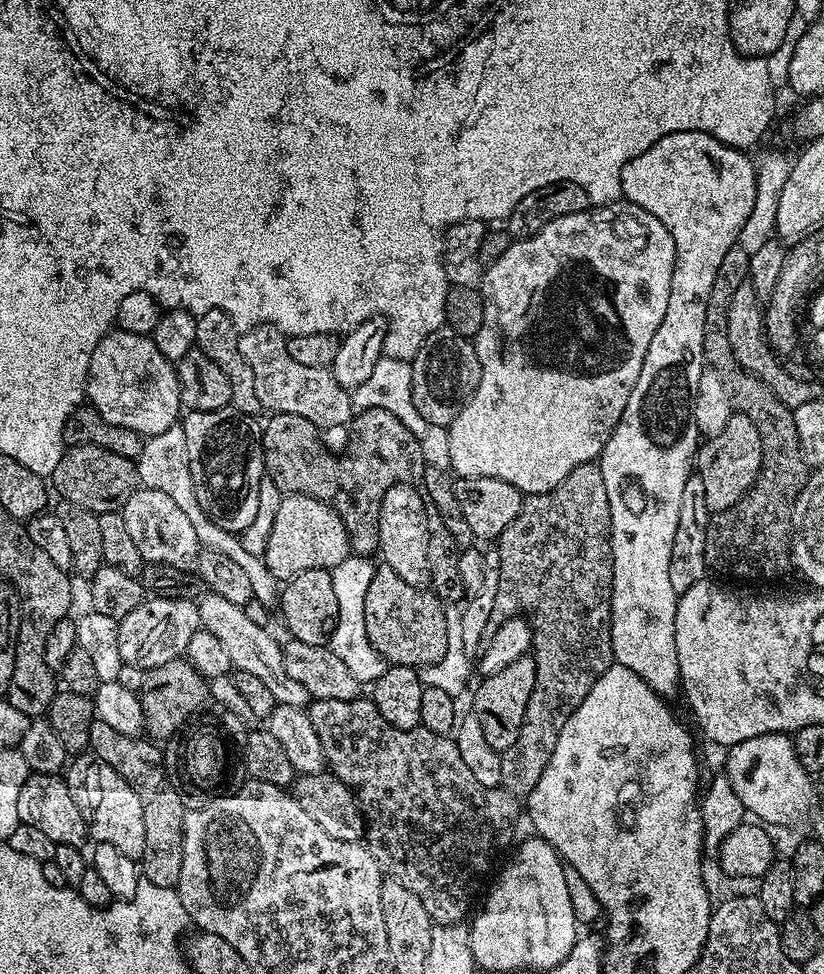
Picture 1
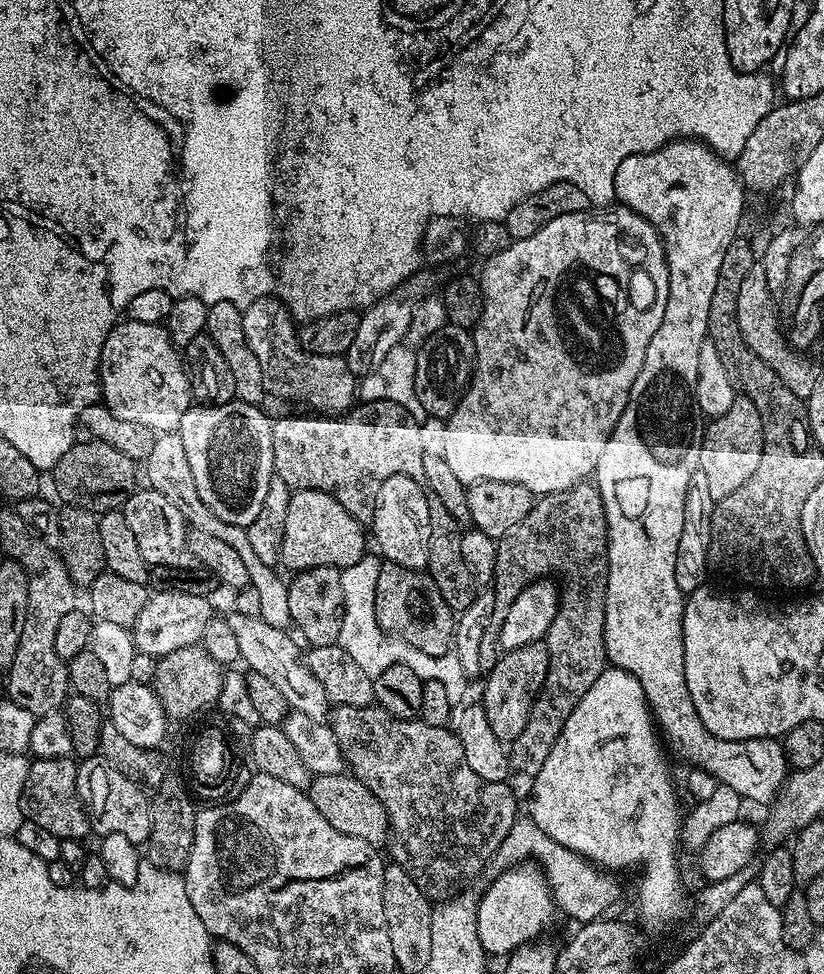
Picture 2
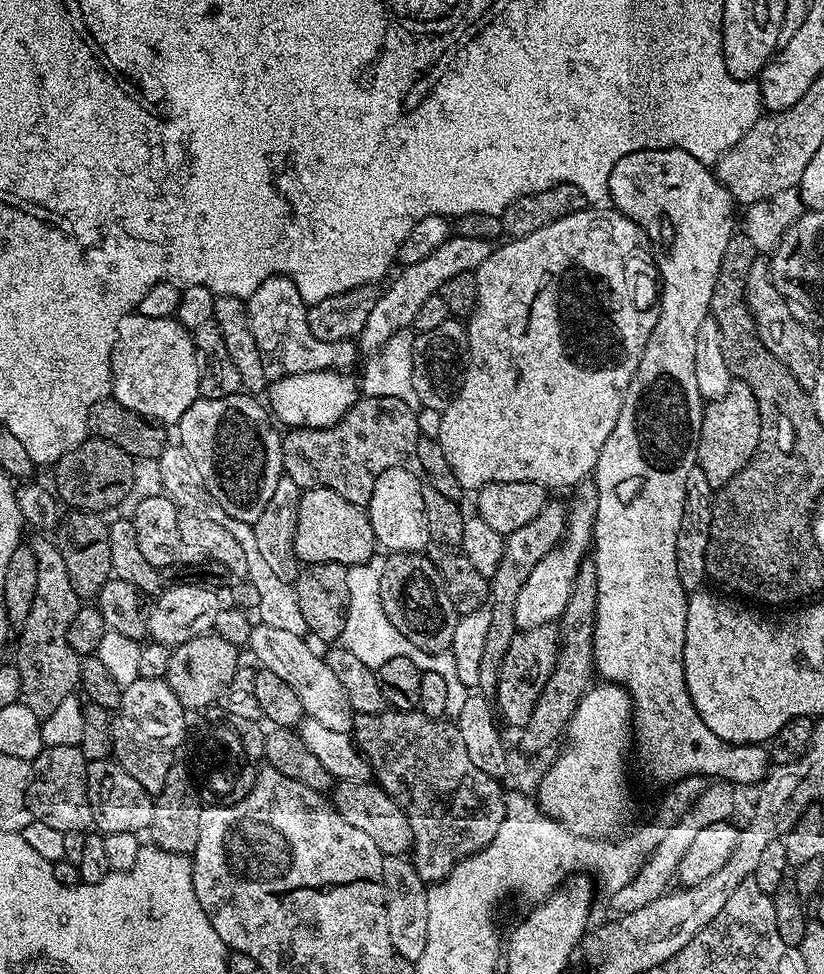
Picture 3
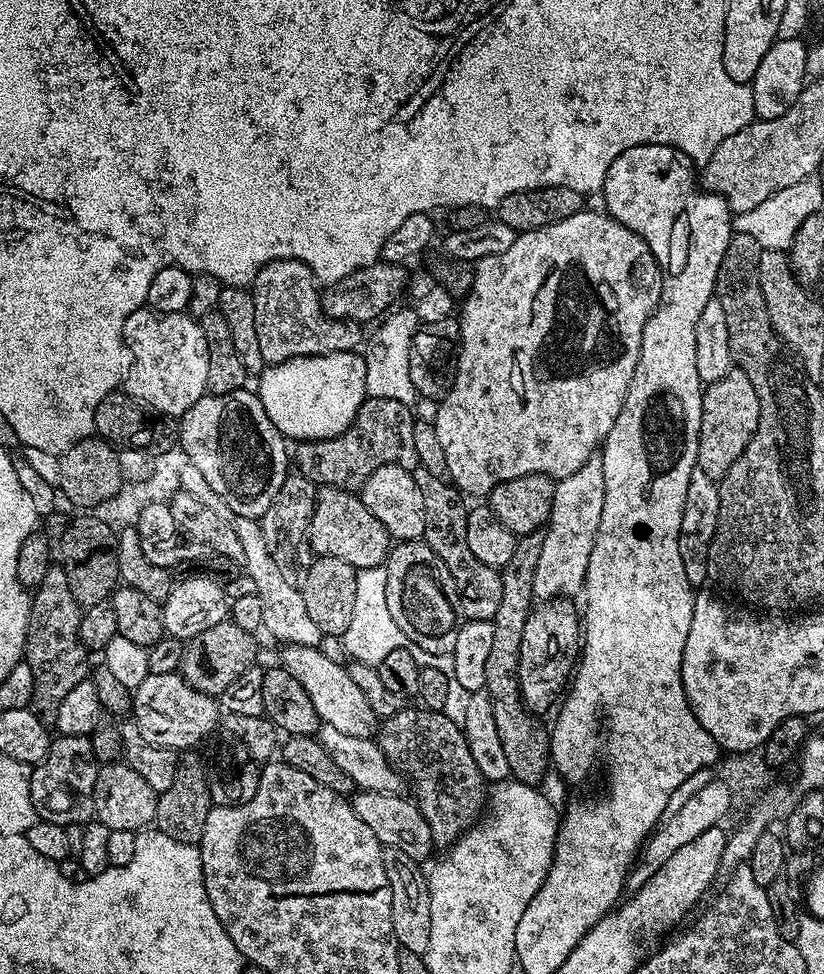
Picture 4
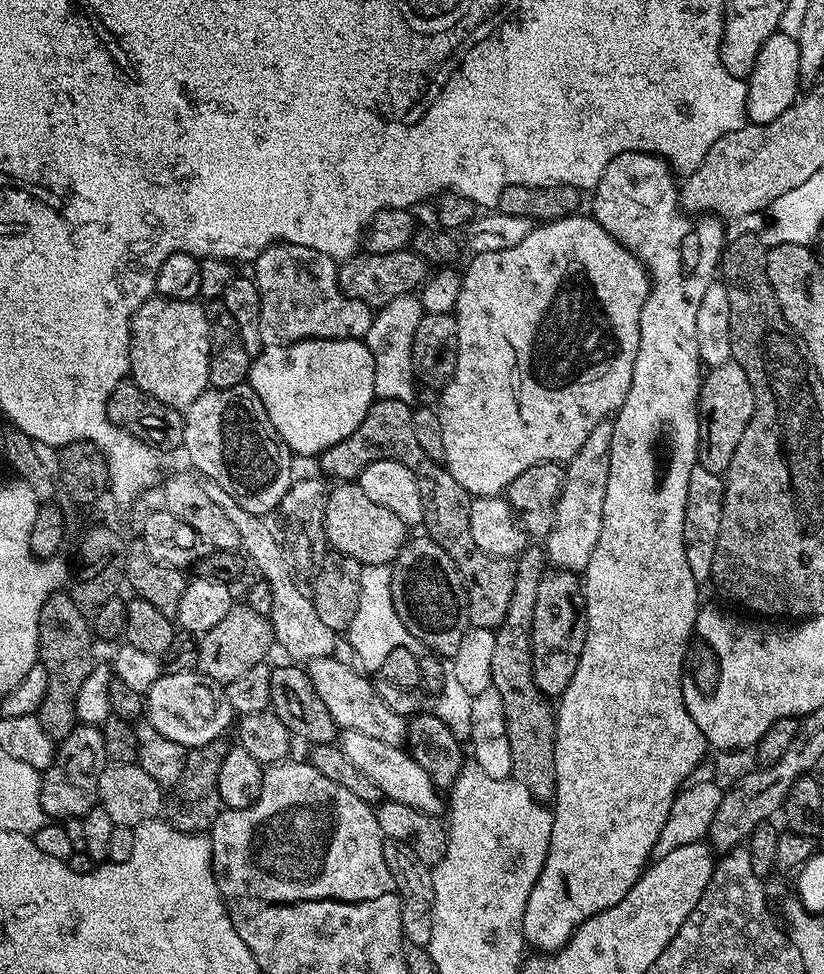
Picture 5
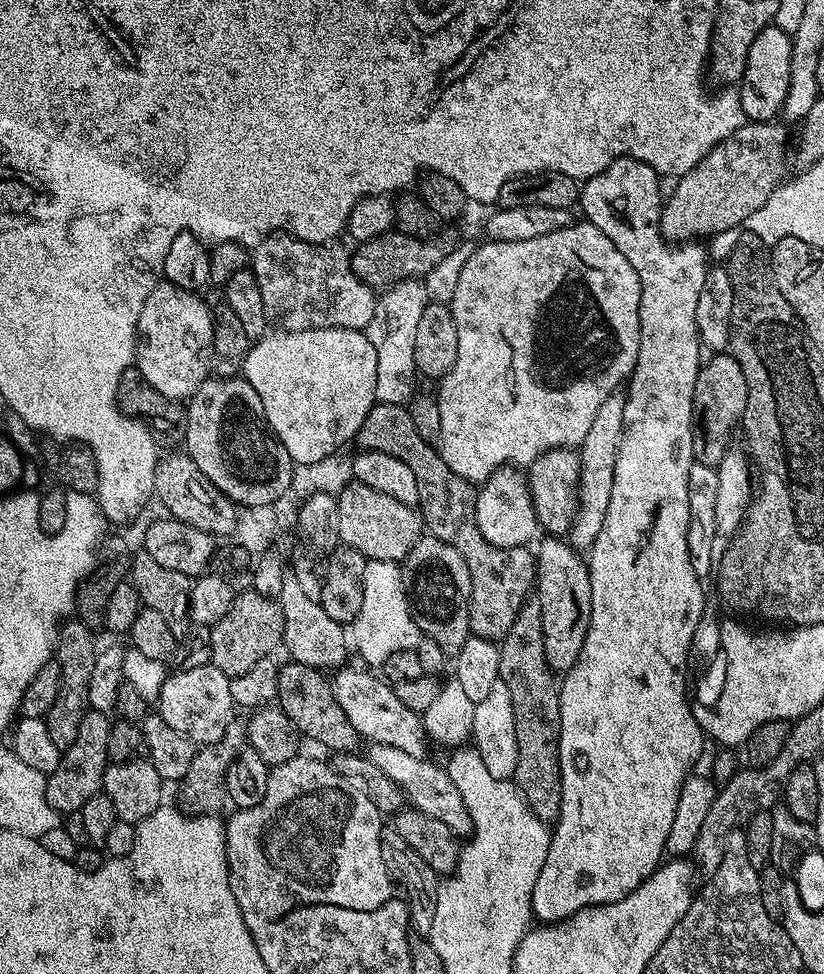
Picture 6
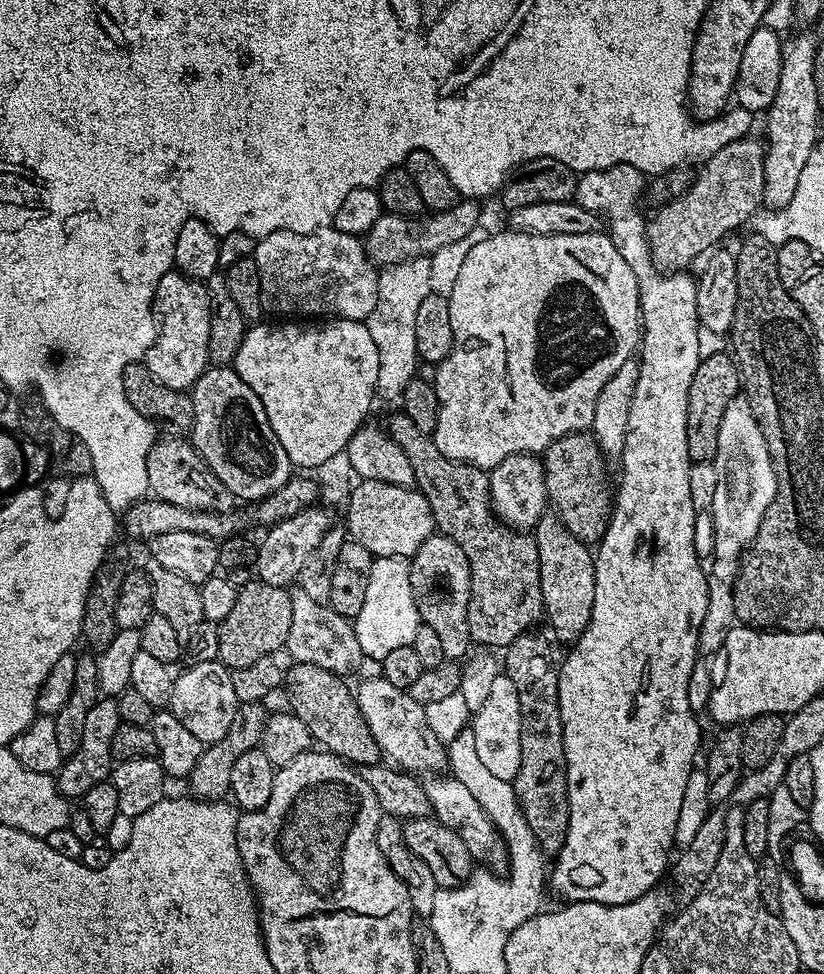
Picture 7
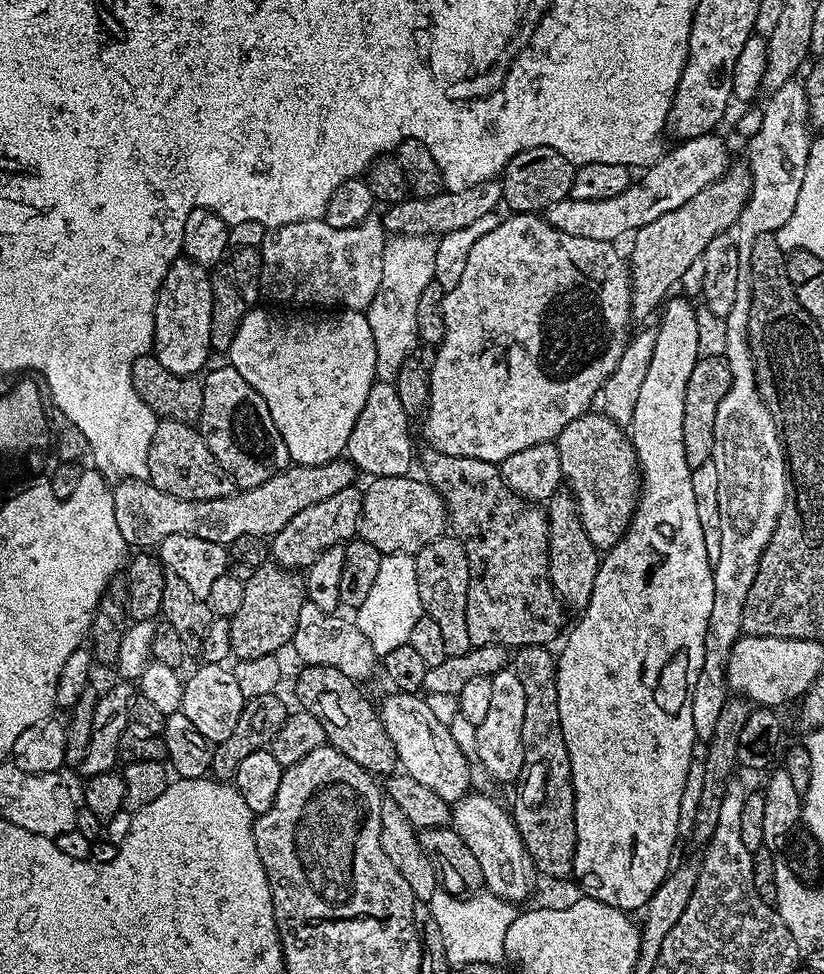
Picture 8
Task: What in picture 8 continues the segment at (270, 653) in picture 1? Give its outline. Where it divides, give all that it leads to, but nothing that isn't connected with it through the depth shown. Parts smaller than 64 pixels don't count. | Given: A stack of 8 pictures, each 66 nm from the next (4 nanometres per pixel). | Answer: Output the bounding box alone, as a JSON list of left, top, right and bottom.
[378,690,472,802]

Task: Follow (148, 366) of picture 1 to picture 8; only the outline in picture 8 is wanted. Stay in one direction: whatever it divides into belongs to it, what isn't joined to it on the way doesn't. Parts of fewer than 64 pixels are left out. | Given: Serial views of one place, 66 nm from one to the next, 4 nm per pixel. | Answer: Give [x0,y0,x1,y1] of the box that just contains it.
[154,258,212,377]

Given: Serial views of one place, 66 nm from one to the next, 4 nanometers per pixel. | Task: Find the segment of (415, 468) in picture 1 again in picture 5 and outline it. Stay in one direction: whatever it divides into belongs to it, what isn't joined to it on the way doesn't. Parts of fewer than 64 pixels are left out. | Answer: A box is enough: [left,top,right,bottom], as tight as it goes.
[318,400,422,482]

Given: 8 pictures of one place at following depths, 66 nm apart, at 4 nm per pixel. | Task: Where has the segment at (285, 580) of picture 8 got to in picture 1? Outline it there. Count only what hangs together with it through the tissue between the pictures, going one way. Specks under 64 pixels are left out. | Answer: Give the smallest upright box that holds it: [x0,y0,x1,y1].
[138,658,210,742]

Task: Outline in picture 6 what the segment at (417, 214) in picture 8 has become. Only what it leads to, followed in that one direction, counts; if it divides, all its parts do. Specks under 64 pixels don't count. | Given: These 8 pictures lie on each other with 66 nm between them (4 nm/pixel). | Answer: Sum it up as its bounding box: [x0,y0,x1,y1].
[351,230,458,290]

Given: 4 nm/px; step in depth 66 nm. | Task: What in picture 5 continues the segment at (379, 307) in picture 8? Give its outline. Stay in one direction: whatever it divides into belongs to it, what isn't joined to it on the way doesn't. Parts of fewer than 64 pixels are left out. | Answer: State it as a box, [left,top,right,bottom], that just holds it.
[366,294,424,405]

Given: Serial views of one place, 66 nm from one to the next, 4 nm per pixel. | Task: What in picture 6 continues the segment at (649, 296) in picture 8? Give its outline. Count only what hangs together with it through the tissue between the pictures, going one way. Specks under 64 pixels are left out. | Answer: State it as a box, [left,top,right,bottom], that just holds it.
[660,122,788,242]

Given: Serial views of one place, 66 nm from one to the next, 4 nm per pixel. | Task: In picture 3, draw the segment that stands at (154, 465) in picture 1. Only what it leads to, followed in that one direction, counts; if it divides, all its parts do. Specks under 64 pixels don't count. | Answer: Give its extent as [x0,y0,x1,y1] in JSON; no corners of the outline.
[158,442,308,636]

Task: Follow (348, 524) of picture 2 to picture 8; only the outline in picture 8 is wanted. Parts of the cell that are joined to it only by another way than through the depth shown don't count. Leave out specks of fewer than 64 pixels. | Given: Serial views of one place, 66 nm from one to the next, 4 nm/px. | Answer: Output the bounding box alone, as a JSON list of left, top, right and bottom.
[358,475,446,554]

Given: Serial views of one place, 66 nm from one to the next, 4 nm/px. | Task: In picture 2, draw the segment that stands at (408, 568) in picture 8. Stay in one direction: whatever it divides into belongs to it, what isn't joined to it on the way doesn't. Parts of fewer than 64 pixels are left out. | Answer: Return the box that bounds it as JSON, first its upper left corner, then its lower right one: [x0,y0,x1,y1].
[338,554,470,697]

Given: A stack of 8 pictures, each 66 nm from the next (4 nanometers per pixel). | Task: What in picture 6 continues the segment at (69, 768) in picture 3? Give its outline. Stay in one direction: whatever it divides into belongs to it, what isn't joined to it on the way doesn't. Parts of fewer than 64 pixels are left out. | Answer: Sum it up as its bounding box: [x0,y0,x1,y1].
[46,711,113,814]

